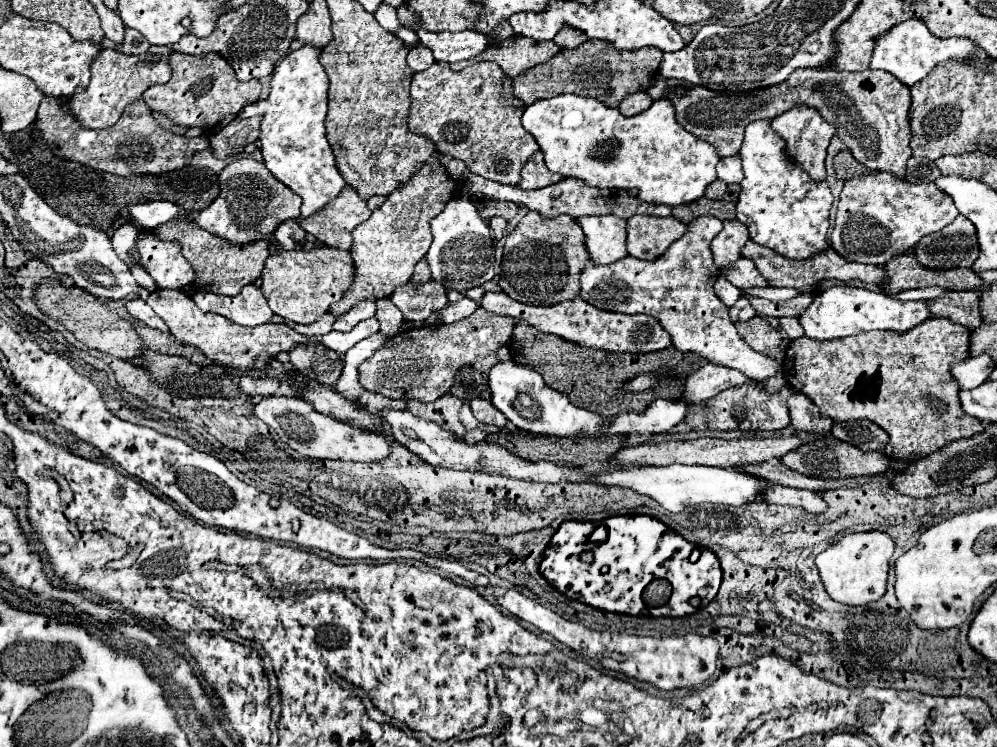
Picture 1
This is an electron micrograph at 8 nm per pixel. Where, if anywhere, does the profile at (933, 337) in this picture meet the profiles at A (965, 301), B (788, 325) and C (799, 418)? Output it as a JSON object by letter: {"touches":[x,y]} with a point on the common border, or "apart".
{"A":{"touches":[952,321]},"B":{"touches":[796,337]},"C":{"touches":[815,405]}}

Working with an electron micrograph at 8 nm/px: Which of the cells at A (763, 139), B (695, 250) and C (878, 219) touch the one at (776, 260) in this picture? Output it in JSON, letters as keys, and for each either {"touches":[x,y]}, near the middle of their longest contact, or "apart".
{"A":{"touches":[786,255]},"B":"apart","C":{"touches":[852,261]}}

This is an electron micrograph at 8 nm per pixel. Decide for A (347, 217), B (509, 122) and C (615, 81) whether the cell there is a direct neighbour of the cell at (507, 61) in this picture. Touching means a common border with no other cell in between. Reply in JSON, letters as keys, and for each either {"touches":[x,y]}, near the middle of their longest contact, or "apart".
{"A":"apart","B":{"touches":[497,65]},"C":{"touches":[537,64]}}

